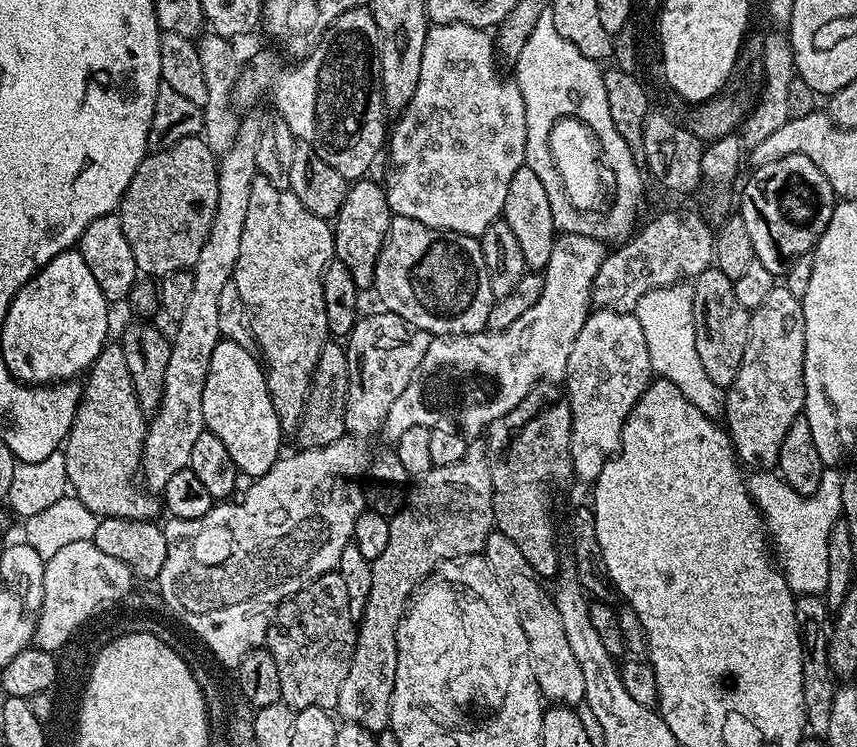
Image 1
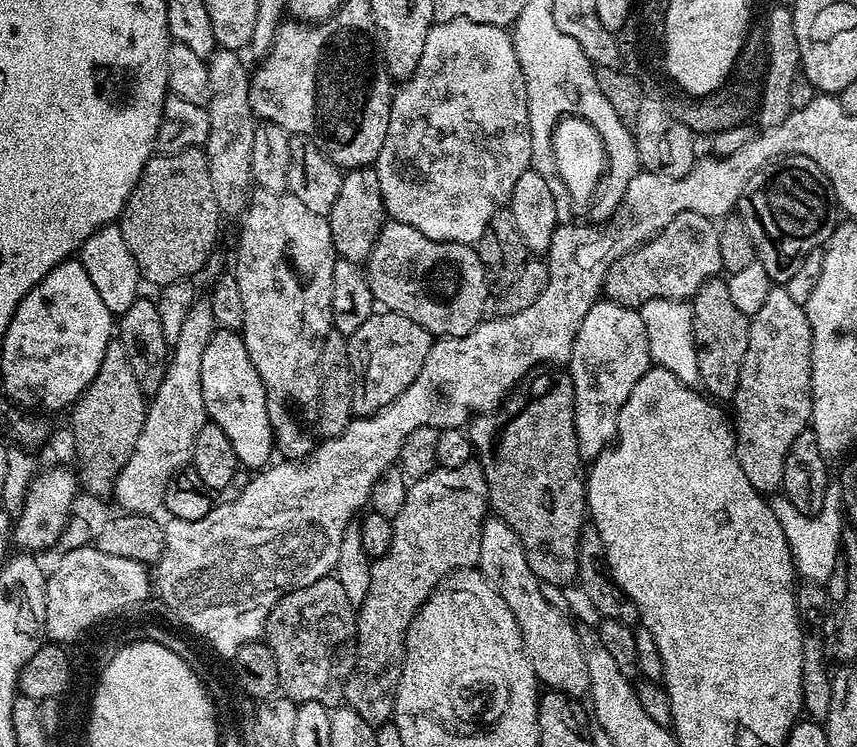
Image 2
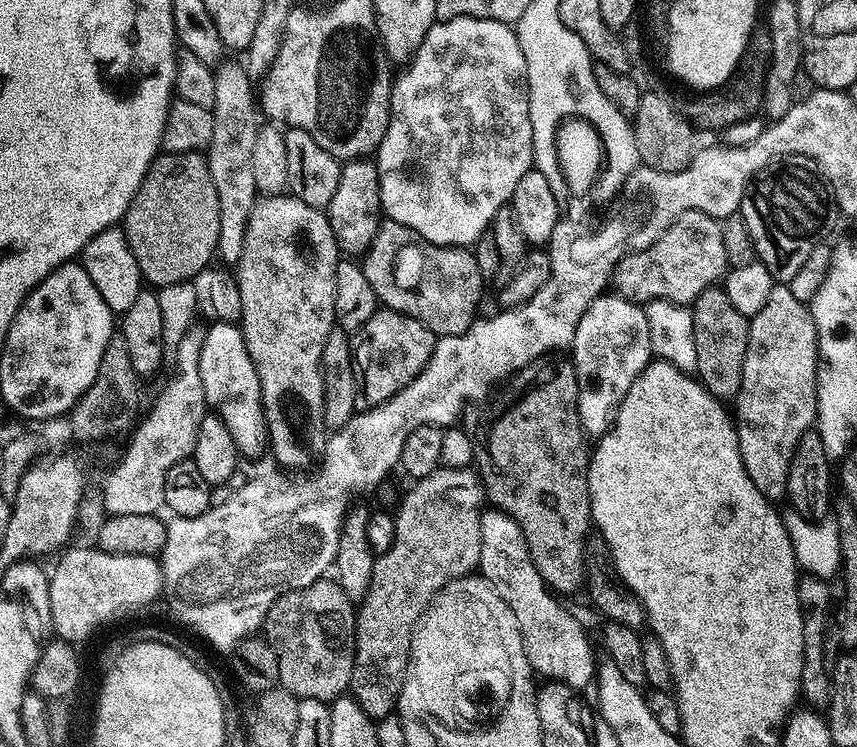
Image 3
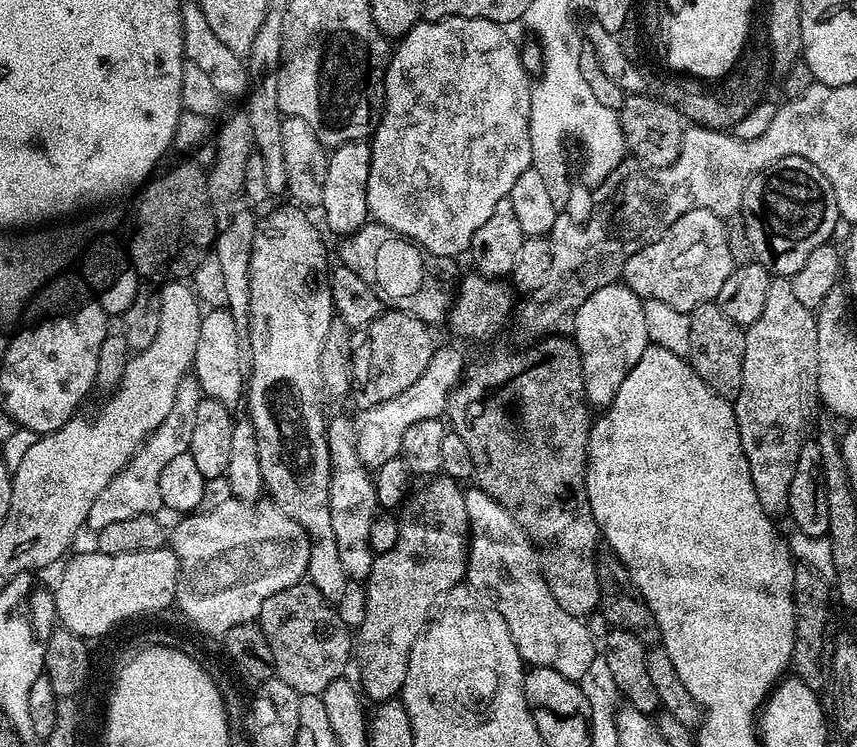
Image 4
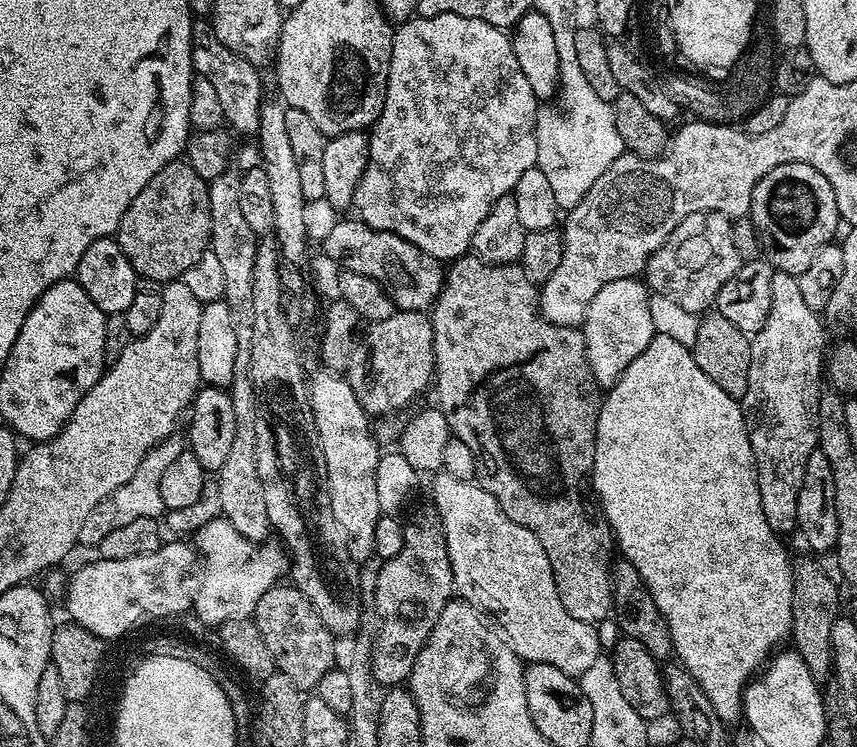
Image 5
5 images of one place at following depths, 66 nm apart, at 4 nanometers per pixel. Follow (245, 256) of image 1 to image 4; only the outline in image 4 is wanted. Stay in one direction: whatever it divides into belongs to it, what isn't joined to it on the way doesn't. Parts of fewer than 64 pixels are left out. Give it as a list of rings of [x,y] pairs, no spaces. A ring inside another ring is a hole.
[[[291,207],[280,208],[265,220],[261,219],[253,238],[249,268],[250,326],[246,348],[248,352],[256,348],[256,362],[246,376],[247,415],[254,430],[260,428],[256,435],[258,458],[263,487],[272,491],[271,503],[301,524],[312,542],[307,579],[329,604],[340,606],[346,600],[340,592],[340,584],[348,588],[350,581],[346,573],[340,576],[342,564],[336,564],[338,542],[334,542],[334,526],[328,528],[330,510],[324,512],[324,500],[308,500],[308,496],[300,496],[300,488],[292,484],[288,468],[280,464],[276,424],[272,424],[272,416],[268,416],[268,404],[264,404],[264,392],[268,392],[272,380],[292,380],[292,384],[300,384],[304,392],[312,392],[316,384],[324,384],[318,358],[322,354],[326,330],[330,330],[334,318],[328,248],[319,230],[303,216],[305,213],[299,207]],[[264,368],[272,368],[272,372],[264,372]]]

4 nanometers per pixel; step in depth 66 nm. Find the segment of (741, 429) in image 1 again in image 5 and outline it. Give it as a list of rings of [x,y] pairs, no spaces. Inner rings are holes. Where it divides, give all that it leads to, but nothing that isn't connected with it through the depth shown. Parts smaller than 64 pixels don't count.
[[[773,271],[770,291],[770,314],[766,317],[766,326],[762,326],[762,330],[758,330],[751,337],[750,374],[748,375],[746,394],[742,397],[742,407],[744,409],[746,430],[750,438],[750,446],[754,450],[754,458],[756,459],[758,490],[762,494],[762,514],[766,514],[766,522],[770,522],[770,530],[774,530],[778,534],[785,534],[784,532],[795,533],[797,531],[796,515],[798,514],[798,490],[802,490],[802,477],[806,474],[806,461],[810,458],[810,454],[814,454],[818,451],[818,445],[820,443],[818,406],[820,405],[820,394],[822,391],[820,376],[822,380],[822,373],[826,368],[826,348],[824,352],[824,328],[820,325],[821,317],[814,310],[810,310],[810,306],[806,306],[806,301],[802,299],[802,293],[796,281],[796,277],[786,274],[785,272]]]

